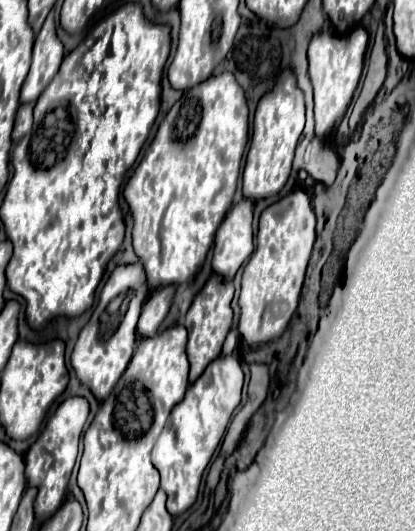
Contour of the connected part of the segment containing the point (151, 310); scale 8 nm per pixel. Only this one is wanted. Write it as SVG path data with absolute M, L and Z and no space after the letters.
M159 288L157 292L149 296L149 300L143 306L139 324L137 324L137 334L141 338L151 338L159 332L159 326L169 312L173 294L175 294L175 288Z

